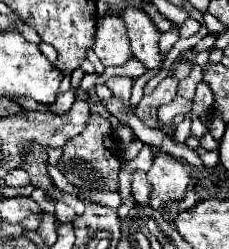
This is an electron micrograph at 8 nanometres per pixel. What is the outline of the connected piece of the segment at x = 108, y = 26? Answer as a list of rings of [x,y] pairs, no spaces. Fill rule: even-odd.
[[[105,16],[97,20],[93,52],[99,56],[103,66],[119,66],[131,58],[127,30],[119,16]]]

